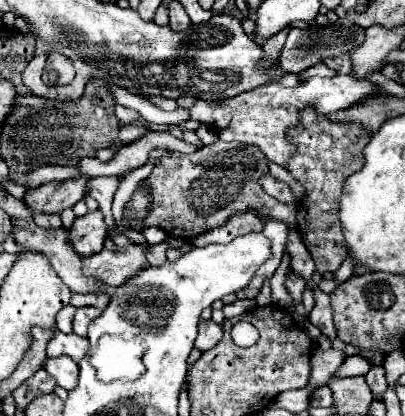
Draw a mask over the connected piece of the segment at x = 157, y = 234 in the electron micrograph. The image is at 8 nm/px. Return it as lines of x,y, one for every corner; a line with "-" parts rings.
153,226
153,228
143,228
141,232
143,232
147,244
159,244
159,242
163,242
163,240
167,238
167,234
165,234
163,230
155,228
155,226

